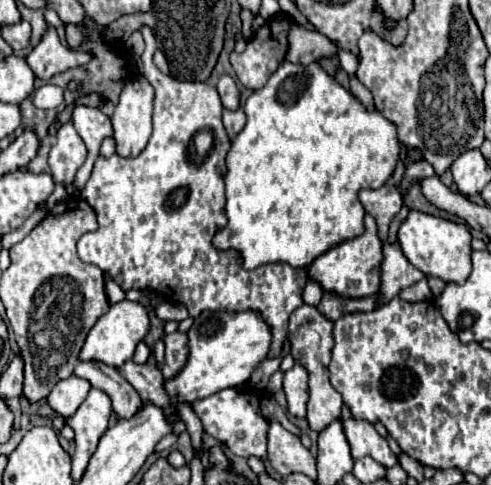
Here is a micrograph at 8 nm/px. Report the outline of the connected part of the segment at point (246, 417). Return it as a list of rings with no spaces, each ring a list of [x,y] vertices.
[[[224,389],[206,399],[200,399],[192,405],[194,413],[200,417],[202,427],[206,433],[222,441],[234,455],[250,457],[256,455],[258,459],[266,459],[266,433],[268,421],[258,413],[260,407],[260,393],[256,391],[238,391],[238,389]]]

